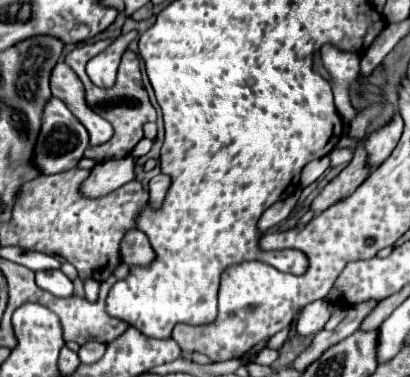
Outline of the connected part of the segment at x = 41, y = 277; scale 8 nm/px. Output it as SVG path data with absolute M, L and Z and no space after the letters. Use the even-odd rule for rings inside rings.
M43 270L43 272L37 272L35 278L43 290L47 290L55 296L67 298L73 294L73 282L61 270Z

